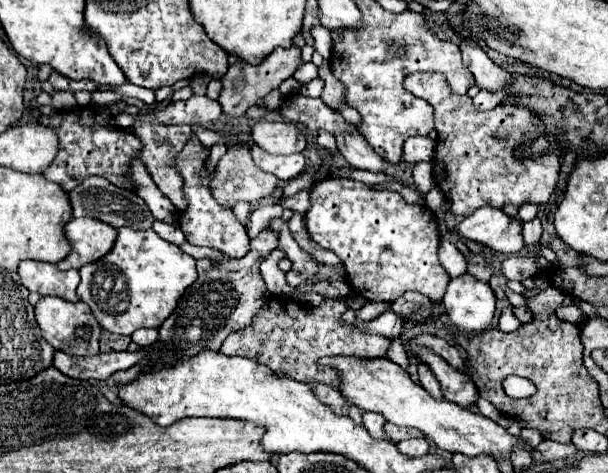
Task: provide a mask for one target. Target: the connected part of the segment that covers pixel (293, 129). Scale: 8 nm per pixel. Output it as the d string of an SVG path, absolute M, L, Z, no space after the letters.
M262 118L252 126L252 140L270 154L294 154L304 150L306 132L296 124Z

